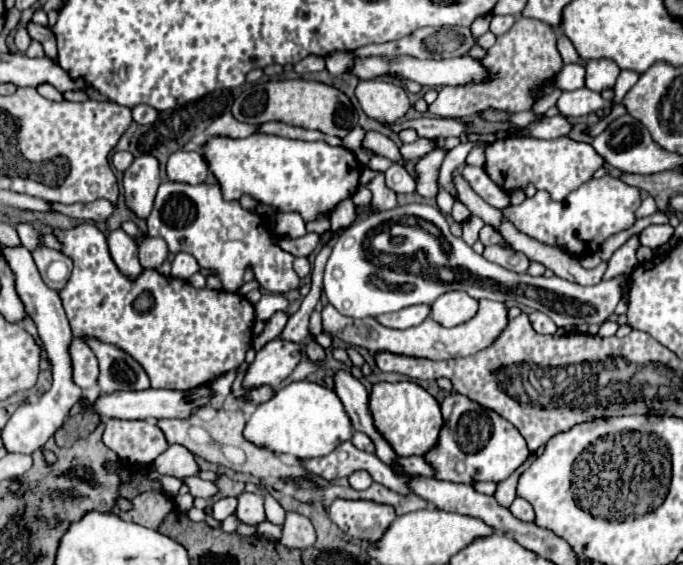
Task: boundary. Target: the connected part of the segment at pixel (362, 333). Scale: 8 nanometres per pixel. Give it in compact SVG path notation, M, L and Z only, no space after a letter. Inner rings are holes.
M480 300L478 314L464 324L446 328L438 324L436 320L426 318L420 326L394 330L394 328L386 328L378 324L374 318L356 320L356 318L344 316L332 304L328 304L322 310L322 326L330 336L338 336L340 340L352 346L362 346L372 354L388 350L394 354L406 354L406 356L418 356L418 358L430 358L430 360L450 360L450 358L460 358L460 356L472 356L484 348L490 348L508 326L508 306L494 300Z

